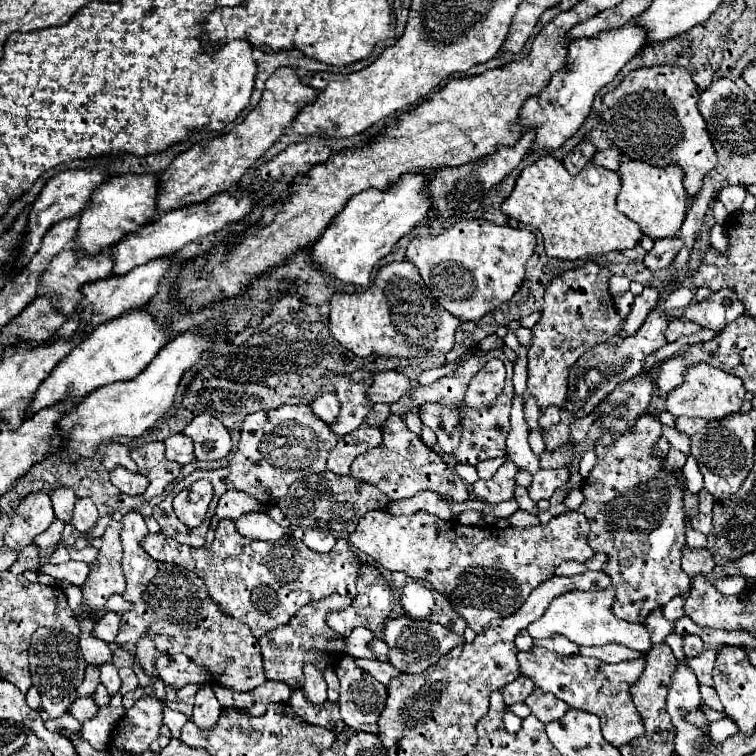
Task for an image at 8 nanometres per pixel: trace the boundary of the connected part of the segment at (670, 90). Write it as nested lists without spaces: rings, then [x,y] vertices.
[[[651,66],[633,70],[615,90],[603,96],[603,124],[607,126],[607,134],[613,146],[619,148],[619,152],[627,158],[647,162],[649,166],[679,166],[685,174],[685,190],[689,202],[699,194],[703,186],[703,176],[717,166],[717,152],[707,134],[705,120],[697,110],[697,100],[699,90],[691,80],[691,74],[687,74],[687,70],[679,66]]]

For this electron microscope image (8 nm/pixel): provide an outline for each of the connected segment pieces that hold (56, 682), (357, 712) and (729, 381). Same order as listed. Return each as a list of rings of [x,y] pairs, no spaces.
[[[39,628],[31,640],[29,662],[31,662],[33,686],[39,688],[39,694],[43,700],[43,710],[51,718],[61,718],[69,710],[69,706],[75,702],[77,686],[85,678],[87,662],[83,662],[83,656],[79,654],[79,640],[69,632]]]
[[[343,656],[343,658],[339,660],[339,666],[335,668],[335,672],[337,672],[339,682],[341,682],[339,702],[337,702],[337,704],[339,704],[339,708],[341,708],[341,718],[343,718],[343,722],[345,722],[349,728],[377,734],[377,732],[379,732],[377,720],[379,720],[379,714],[383,712],[383,706],[385,706],[385,702],[387,702],[387,686],[383,686],[381,682],[377,682],[375,678],[371,678],[371,674],[367,674],[365,670],[361,670],[361,668],[355,664],[355,658],[353,658],[353,656]]]
[[[699,362],[696,366],[687,369],[681,386],[677,386],[673,392],[669,392],[667,410],[675,418],[689,416],[689,418],[715,420],[715,418],[725,418],[729,414],[739,412],[743,400],[745,400],[745,388],[743,388],[743,382],[737,376]]]

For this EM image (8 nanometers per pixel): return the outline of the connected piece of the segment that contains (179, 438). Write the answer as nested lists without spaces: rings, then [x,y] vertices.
[[[177,434],[177,436],[169,436],[165,440],[165,446],[167,446],[167,452],[165,452],[165,458],[167,460],[175,460],[177,464],[181,466],[187,466],[195,460],[195,454],[193,454],[193,442],[191,438],[187,438],[185,434]]]

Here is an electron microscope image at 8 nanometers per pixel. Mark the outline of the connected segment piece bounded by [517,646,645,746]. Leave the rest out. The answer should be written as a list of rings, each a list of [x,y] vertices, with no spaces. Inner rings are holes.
[[[535,646],[531,652],[519,652],[517,660],[519,660],[519,674],[531,678],[535,686],[565,700],[571,708],[579,708],[599,716],[603,738],[609,744],[623,746],[633,738],[639,738],[639,734],[643,734],[643,720],[639,718],[635,704],[631,702],[629,688],[639,680],[645,668],[645,658],[621,664],[605,664],[597,658],[585,658],[585,656],[571,658]]]

